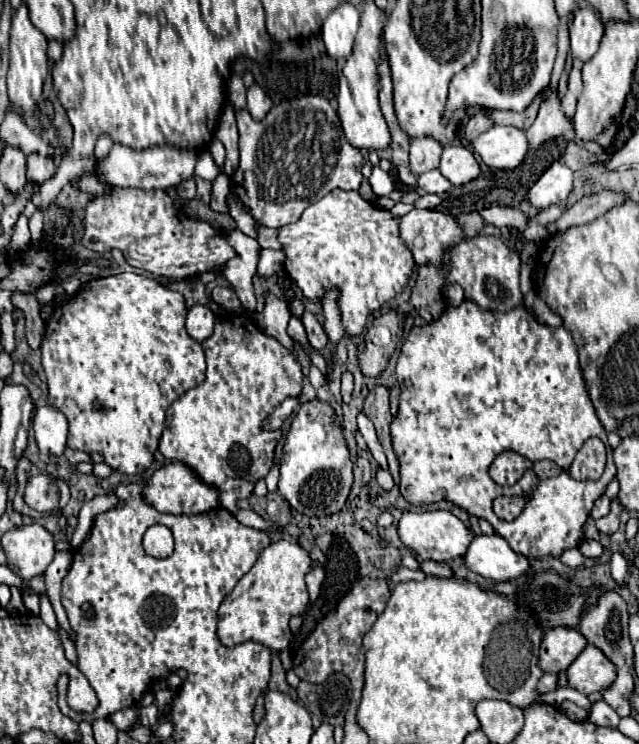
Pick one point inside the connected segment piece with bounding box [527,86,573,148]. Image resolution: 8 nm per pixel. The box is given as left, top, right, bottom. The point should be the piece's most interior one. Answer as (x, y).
(551, 123)

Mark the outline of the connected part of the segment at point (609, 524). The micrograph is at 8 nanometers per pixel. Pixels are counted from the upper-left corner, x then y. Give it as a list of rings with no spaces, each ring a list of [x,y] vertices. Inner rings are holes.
[[[611,500],[611,512],[609,512],[605,518],[599,518],[599,520],[595,522],[597,530],[599,530],[601,534],[607,534],[607,536],[615,534],[617,528],[619,528],[619,514],[621,514],[619,502],[617,502],[617,500]]]

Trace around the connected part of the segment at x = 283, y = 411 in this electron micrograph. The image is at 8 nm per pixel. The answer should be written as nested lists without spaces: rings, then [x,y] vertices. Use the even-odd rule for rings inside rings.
[[[287,398],[281,406],[277,406],[275,410],[271,413],[270,418],[263,424],[267,426],[267,430],[277,430],[283,426],[283,422],[291,416],[291,412],[295,410],[297,406],[297,398]]]

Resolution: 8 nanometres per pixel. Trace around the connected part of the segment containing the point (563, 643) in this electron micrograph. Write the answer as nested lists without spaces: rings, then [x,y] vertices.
[[[557,626],[555,630],[547,630],[541,644],[539,666],[545,672],[565,670],[583,652],[585,646],[587,638],[583,638],[583,634],[579,634],[577,628]]]

